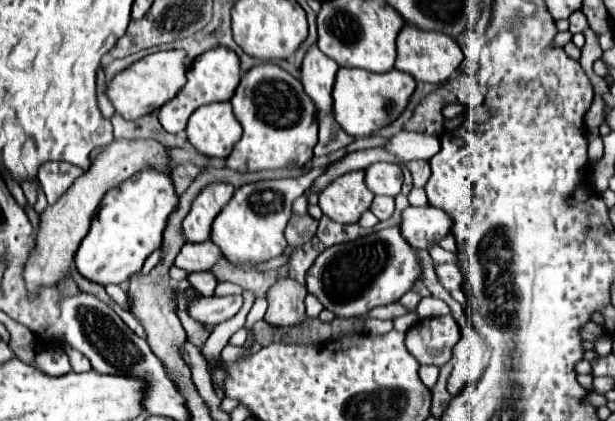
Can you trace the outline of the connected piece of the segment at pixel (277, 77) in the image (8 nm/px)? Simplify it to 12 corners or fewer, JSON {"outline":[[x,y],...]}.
{"outline":[[277,64],[243,74],[231,98],[237,172],[301,168],[317,108]]}

